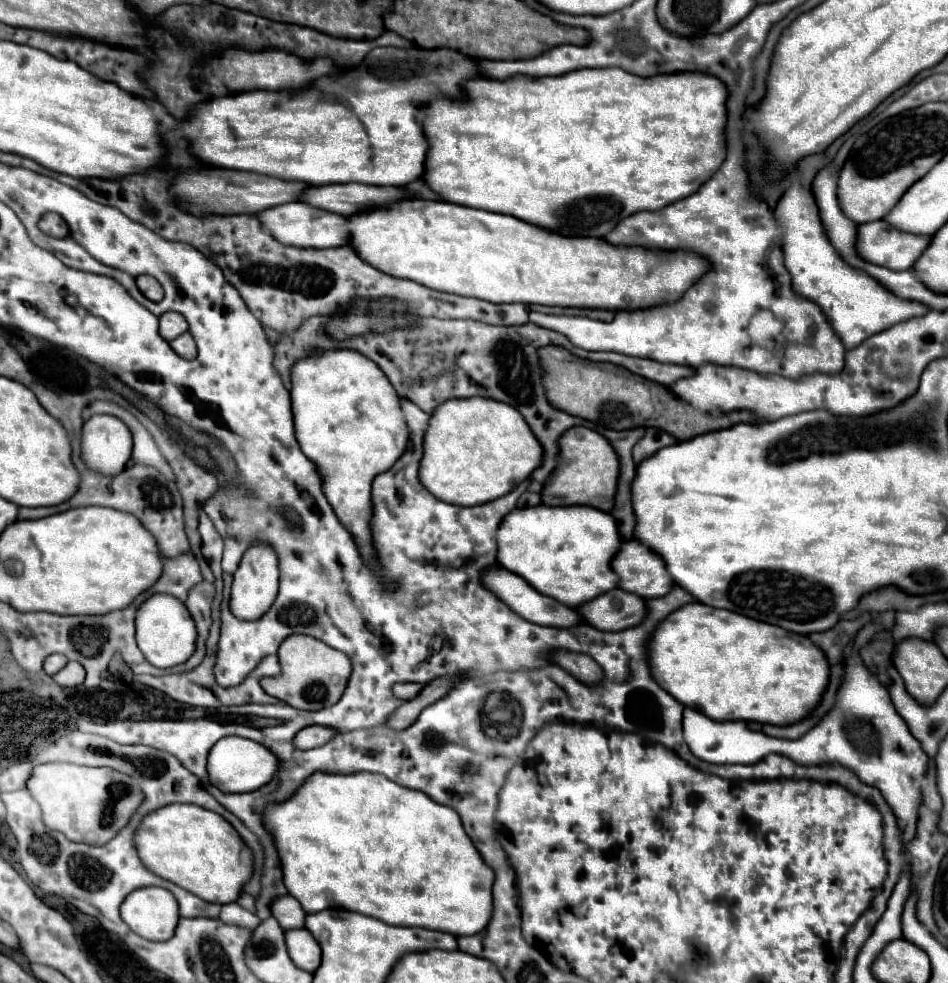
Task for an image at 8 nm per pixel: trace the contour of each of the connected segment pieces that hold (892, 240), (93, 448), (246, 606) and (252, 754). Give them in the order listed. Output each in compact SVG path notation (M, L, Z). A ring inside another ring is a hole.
M886 221L864 223L860 225L858 233L858 253L866 261L892 267L894 271L912 269L932 239L930 235L898 231Z
M92 415L82 429L82 457L102 475L120 473L132 455L132 433L114 415Z
M252 543L252 547L248 549L248 553L244 553L238 565L238 571L234 573L232 599L230 599L232 613L238 619L262 617L278 595L278 579L280 579L280 569L278 569L278 555L274 547L270 543Z
M222 737L208 755L210 783L224 793L248 793L270 783L278 771L278 757L262 743L244 737Z

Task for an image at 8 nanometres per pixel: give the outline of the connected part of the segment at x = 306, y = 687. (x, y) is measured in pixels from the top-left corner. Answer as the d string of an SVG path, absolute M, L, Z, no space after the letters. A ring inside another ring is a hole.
M308 635L286 637L278 649L278 657L280 657L280 665L282 665L282 675L262 679L260 681L262 689L268 695L272 695L296 709L320 711L324 707L338 703L338 699L342 697L346 683L352 675L352 663L344 653L340 653L340 651L328 647L324 641L320 641L316 637L308 637Z

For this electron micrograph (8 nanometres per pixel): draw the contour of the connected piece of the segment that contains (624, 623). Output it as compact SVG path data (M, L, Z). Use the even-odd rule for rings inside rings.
M612 589L584 603L578 611L586 623L600 631L622 631L644 621L648 607L646 601L640 599L638 595Z

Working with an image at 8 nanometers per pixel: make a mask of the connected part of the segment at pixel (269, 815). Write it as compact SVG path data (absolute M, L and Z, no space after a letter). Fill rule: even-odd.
M316 773L310 779L306 779L292 799L284 801L284 805L270 807L264 815L266 827L272 829L276 835L276 845L280 849L280 861L284 867L284 883L288 887L288 893L300 901L306 913L316 913L331 907L344 907L349 911L360 911L368 917L376 917L388 925L404 925L404 927L428 927L434 931L444 931L450 935L476 935L486 927L486 923L492 917L492 885L494 885L494 871L482 861L482 855L476 851L472 839L466 835L462 821L454 809L448 809L446 805L440 805L432 801L426 793L406 789L398 783L392 783L384 775L376 773L352 773L352 775L330 775L330 773Z

